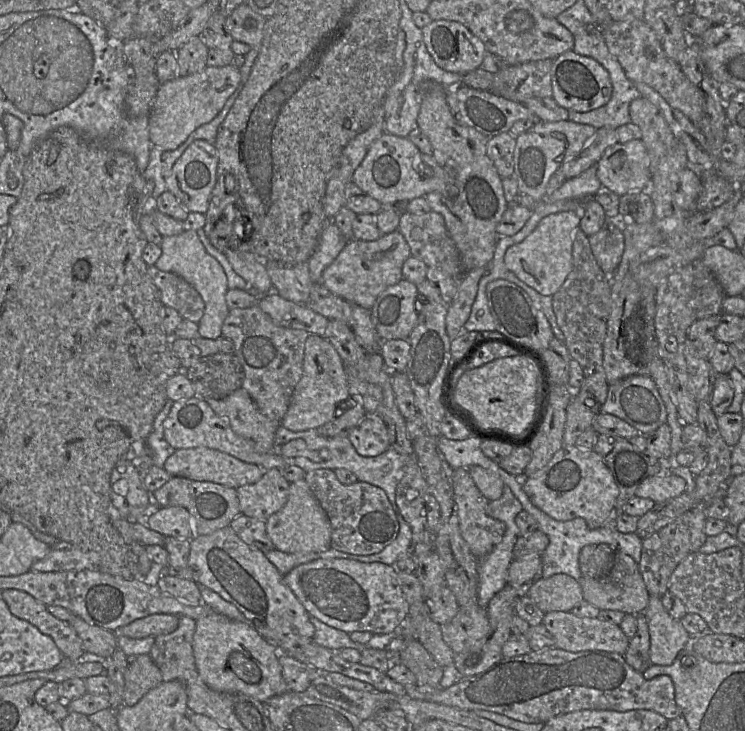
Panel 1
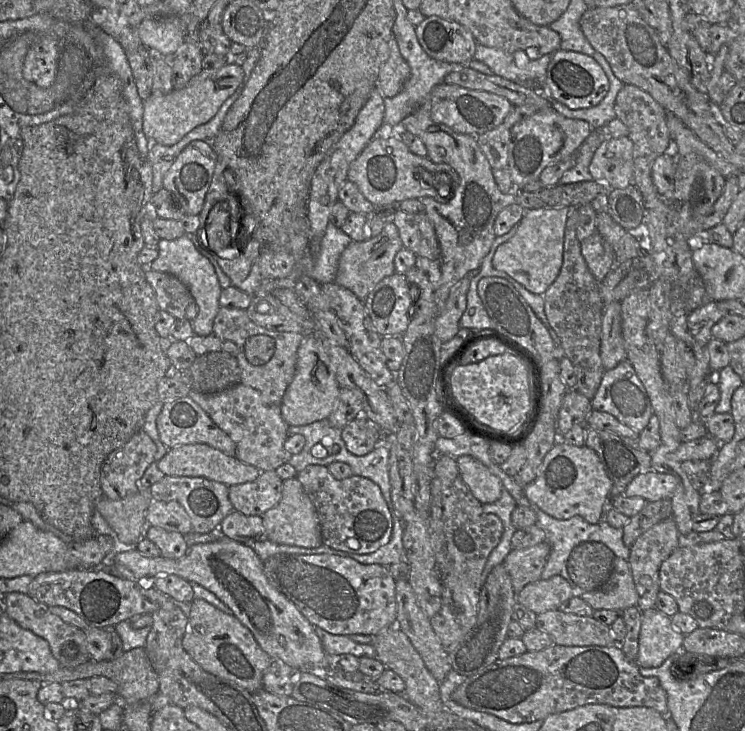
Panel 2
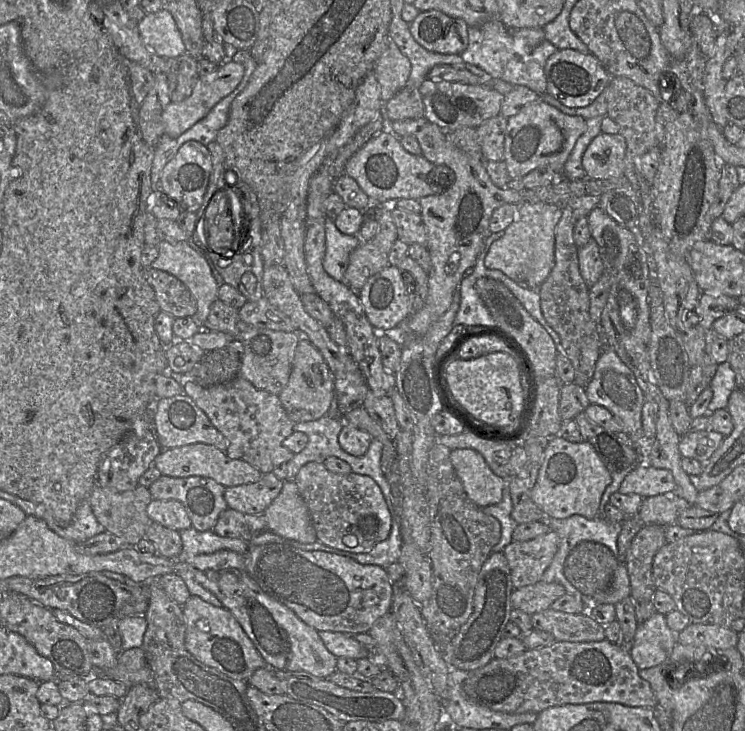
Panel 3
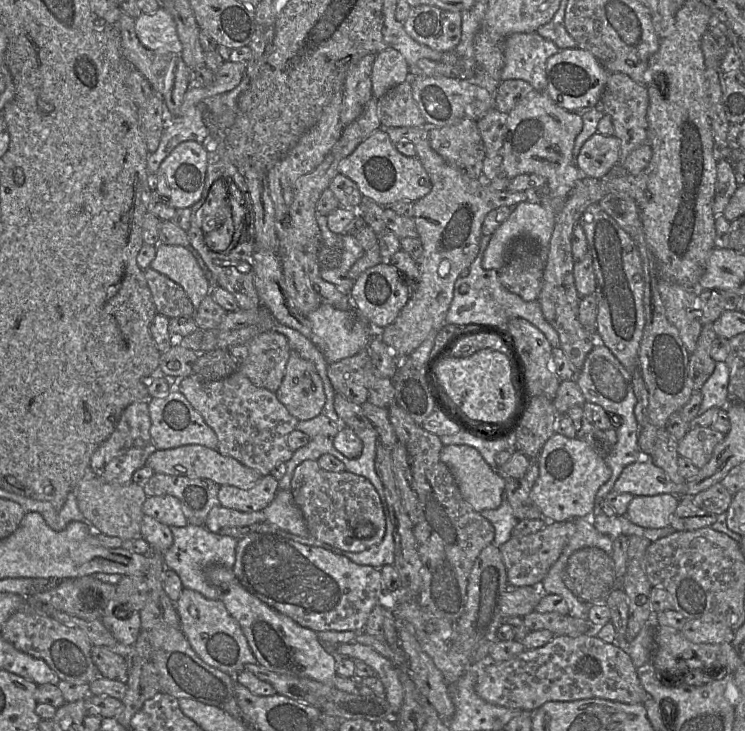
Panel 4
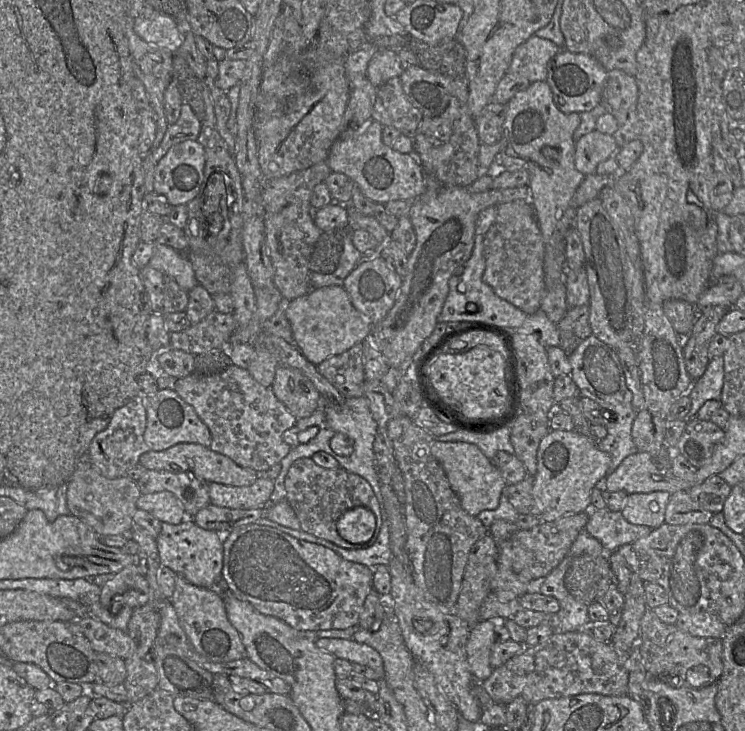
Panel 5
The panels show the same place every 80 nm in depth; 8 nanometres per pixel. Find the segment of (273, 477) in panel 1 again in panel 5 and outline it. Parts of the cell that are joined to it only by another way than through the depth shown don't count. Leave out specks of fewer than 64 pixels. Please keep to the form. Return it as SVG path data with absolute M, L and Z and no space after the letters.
M260 476L248 486L209 483L210 503L231 509L264 509L274 489L274 480Z

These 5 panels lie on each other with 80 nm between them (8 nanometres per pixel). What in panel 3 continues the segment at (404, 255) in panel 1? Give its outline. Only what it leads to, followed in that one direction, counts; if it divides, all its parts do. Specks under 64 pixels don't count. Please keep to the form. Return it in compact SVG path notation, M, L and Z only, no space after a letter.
M388 206L378 207L374 219L379 224L376 235L369 242L360 243L351 252L342 281L356 293L359 293L369 277L391 265L389 252L398 239Z

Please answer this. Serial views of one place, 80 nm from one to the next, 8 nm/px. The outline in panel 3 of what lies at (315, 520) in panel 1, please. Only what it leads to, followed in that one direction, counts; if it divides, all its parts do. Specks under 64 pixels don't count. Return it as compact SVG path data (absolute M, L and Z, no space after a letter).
M294 480L284 481L281 492L263 514L267 529L275 534L304 544L317 541L307 505Z

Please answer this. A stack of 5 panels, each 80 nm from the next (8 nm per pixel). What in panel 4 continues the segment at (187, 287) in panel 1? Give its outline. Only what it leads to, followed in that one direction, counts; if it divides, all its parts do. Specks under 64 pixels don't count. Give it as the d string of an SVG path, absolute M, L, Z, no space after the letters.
M151 267L144 269L144 277L159 314L170 319L180 316L193 318L195 308L179 284Z

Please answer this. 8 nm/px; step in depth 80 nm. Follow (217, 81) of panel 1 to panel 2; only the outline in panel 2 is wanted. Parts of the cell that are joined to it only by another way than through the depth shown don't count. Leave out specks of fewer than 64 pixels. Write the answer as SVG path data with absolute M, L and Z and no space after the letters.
M226 63L217 70L202 70L180 90L152 92L144 101L144 133L151 142L167 146L176 144L195 127L213 118L224 101L236 91L243 77L242 66Z

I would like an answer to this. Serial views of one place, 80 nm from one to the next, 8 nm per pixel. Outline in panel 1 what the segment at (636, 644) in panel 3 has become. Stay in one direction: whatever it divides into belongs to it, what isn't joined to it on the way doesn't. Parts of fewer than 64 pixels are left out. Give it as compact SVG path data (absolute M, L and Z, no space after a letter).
M650 596L644 611L650 635L649 656L653 665L670 665L684 649L689 648L692 636L679 620L672 618L663 607L661 597Z

